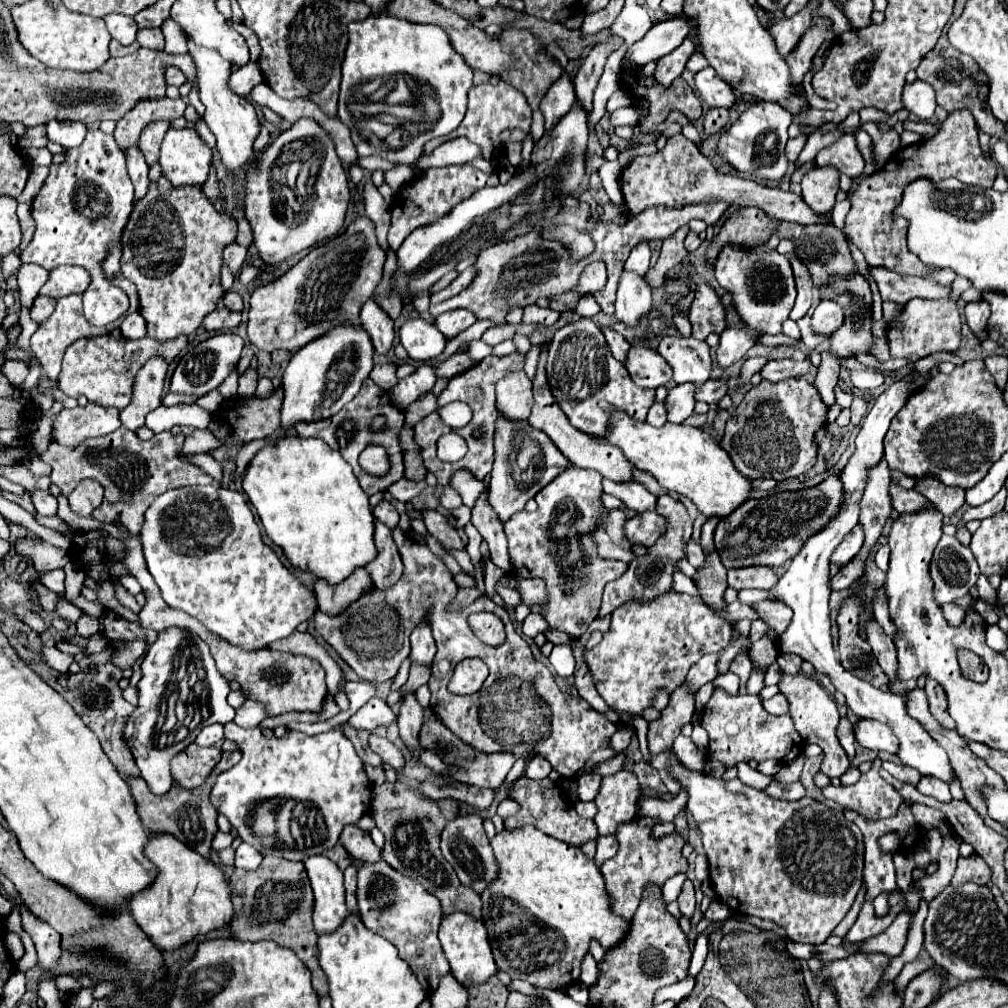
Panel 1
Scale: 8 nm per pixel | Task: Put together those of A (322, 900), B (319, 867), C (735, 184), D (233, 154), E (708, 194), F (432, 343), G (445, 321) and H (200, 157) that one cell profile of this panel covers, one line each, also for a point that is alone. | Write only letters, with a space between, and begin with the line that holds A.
A B
C E
D
F
G
H

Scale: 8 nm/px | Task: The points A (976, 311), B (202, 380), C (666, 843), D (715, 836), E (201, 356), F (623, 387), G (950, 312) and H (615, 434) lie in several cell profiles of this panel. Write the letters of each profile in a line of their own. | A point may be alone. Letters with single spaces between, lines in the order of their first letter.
A
B E
C
D
F
G
H

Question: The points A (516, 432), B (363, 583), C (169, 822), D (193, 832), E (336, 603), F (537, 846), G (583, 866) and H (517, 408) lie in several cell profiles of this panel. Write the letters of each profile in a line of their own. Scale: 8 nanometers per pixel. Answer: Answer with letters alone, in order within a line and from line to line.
A
B E
C D
F G
H

